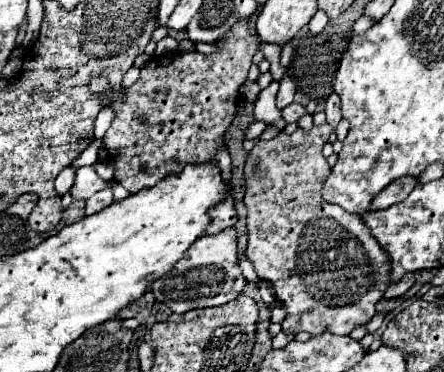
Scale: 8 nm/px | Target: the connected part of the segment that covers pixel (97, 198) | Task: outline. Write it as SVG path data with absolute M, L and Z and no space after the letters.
M97 192L95 196L91 196L87 200L87 206L85 206L85 212L87 214L97 214L101 212L103 208L111 206L113 204L113 192Z

